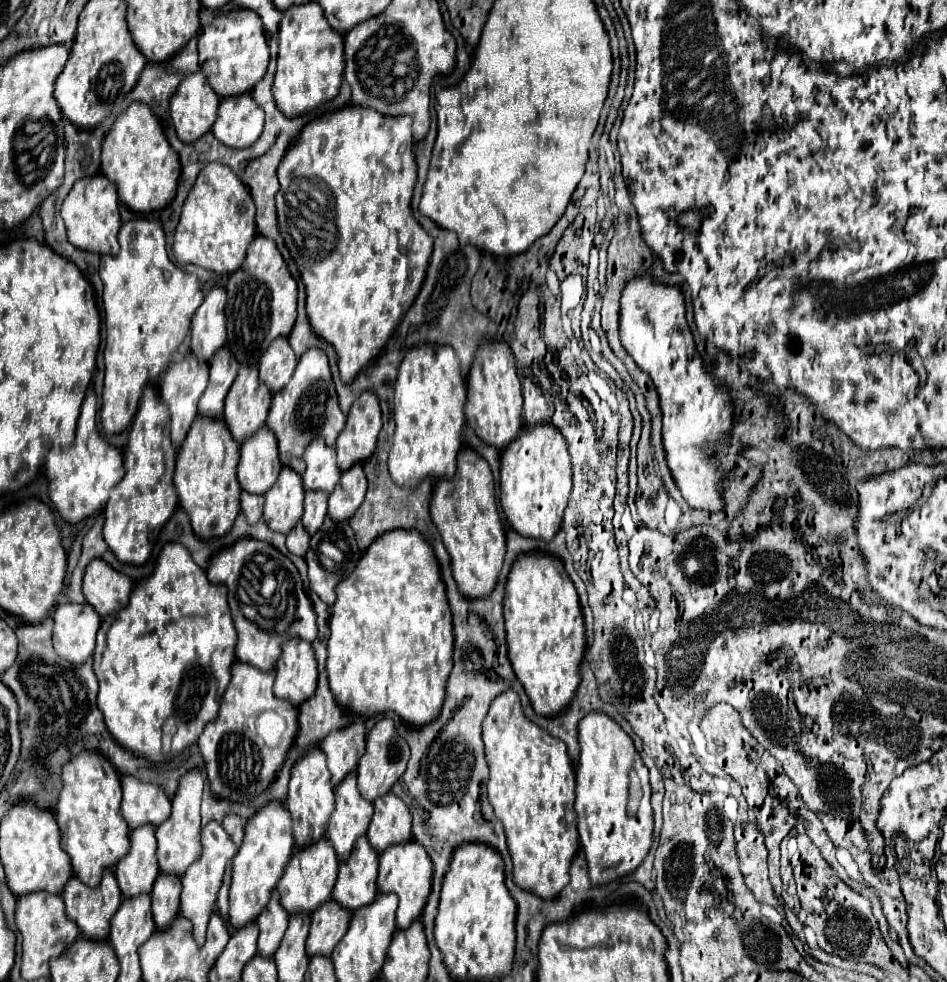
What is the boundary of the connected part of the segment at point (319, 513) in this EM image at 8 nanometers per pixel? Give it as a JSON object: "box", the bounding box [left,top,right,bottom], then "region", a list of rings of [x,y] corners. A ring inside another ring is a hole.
{"box":[302,490,328,536],"region":[[[306,490],[306,496],[304,496],[304,516],[302,516],[302,524],[306,528],[306,532],[312,536],[324,522],[326,518],[326,500],[328,500],[328,494],[326,492],[310,492]]]}

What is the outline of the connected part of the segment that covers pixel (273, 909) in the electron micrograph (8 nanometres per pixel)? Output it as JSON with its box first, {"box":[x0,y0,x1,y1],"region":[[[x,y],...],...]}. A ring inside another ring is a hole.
{"box":[256,890,288,956],"region":[[[274,890],[266,908],[256,918],[260,936],[258,936],[258,954],[260,956],[272,956],[278,950],[278,944],[288,928],[288,916],[278,900],[278,892]]]}

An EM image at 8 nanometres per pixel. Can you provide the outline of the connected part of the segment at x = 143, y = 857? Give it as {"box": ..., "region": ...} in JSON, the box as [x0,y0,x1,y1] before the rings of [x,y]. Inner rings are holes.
{"box":[116,824,160,898],"region":[[[144,824],[130,834],[130,852],[116,864],[116,880],[122,896],[134,898],[138,894],[148,894],[156,876],[160,874],[156,862],[156,838],[154,828]]]}

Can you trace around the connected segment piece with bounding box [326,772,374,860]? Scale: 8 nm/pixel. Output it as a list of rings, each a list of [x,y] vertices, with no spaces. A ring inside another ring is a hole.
[[[350,772],[342,784],[334,790],[336,810],[332,812],[326,828],[328,840],[334,844],[340,860],[346,860],[352,852],[354,840],[366,834],[372,818],[372,802],[364,800],[356,786],[356,772]]]

